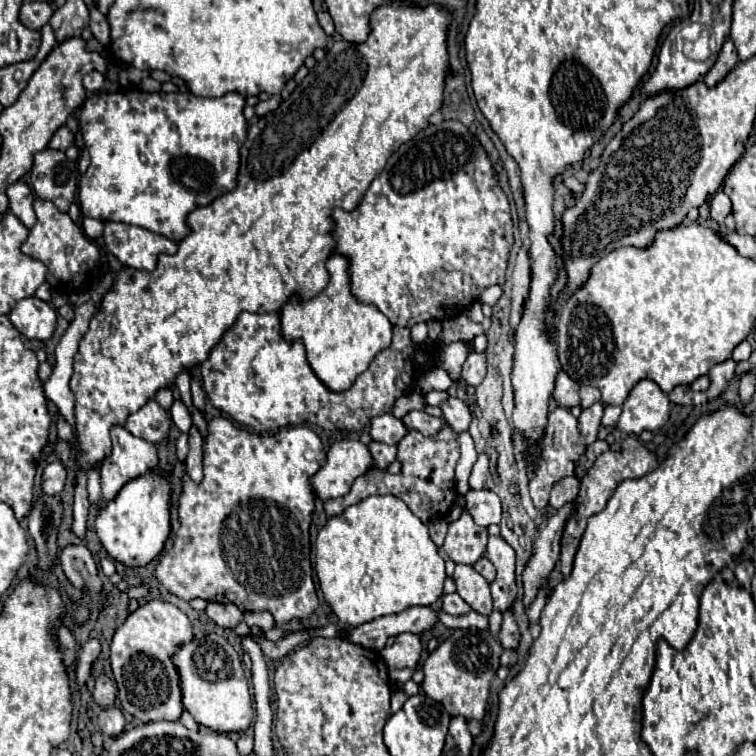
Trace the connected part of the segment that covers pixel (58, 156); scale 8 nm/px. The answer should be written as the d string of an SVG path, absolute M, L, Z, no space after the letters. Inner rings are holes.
M43 150L35 154L31 168L31 186L39 198L55 202L61 212L69 210L77 190L77 164L61 150Z

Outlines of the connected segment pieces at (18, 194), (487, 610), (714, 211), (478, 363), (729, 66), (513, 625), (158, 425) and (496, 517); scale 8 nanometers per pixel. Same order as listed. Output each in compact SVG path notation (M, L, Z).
M19 180L13 186L7 188L9 196L9 212L13 212L27 228L35 224L35 212L33 212L33 190L27 182Z
M457 564L455 566L455 584L457 584L457 594L479 614L491 614L493 604L491 604L491 592L489 592L489 582L481 574L475 572L473 566Z
M719 190L713 194L713 202L711 202L711 220L715 220L719 226L723 226L727 214L731 214L731 200L729 196Z
M469 352L463 370L461 370L461 378L469 384L469 386L479 386L481 380L485 378L487 372L487 356L485 352Z
M729 38L725 40L721 52L719 52L719 58L717 62L713 64L713 68L705 74L705 84L707 86L715 86L719 80L723 80L727 76L729 70L733 70L733 66L739 62L737 58L737 50L733 46L733 42L729 42Z
M511 612L503 614L503 626L501 626L501 632L499 632L499 642L501 642L503 648L517 650L519 630L517 630L517 622L515 622L515 618L513 618Z
M149 400L143 408L129 414L129 418L125 422L125 428L133 436L139 436L147 442L157 444L167 436L169 424L171 424L169 412L163 410L155 400Z
M483 488L483 490L469 490L465 494L465 508L473 516L473 520L487 528L491 524L499 524L501 520L501 500L495 492Z

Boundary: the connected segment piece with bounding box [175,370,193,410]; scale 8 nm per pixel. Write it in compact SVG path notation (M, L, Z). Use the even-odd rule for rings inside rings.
M181 370L181 372L175 376L175 384L177 384L177 388L179 388L179 394L181 394L181 398L185 400L187 408L191 410L193 402L191 402L191 392L189 392L189 380L191 380L191 372L189 372L189 370Z

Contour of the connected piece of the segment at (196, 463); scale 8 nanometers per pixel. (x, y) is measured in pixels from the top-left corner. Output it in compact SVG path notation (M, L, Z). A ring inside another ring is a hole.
M195 426L189 430L189 456L185 462L187 462L189 478L193 482L201 482L203 480L203 440Z

